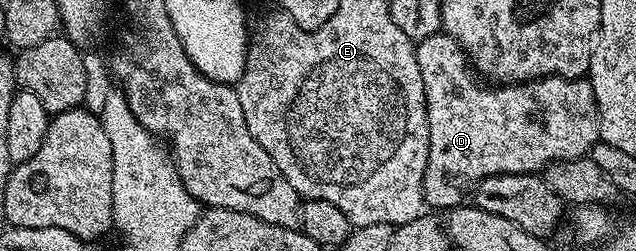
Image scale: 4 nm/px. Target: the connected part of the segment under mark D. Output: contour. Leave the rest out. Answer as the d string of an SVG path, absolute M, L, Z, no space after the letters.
M437 33L433 36L425 36L415 43L415 59L417 68L421 68L421 80L425 84L425 100L427 101L427 123L429 124L429 156L425 164L425 176L423 177L423 201L428 207L443 206L450 208L460 205L463 198L474 191L475 186L489 176L498 174L534 174L542 171L550 162L560 162L570 158L586 158L594 148L599 137L599 113L597 112L597 100L593 96L593 88L586 77L582 78L540 78L529 82L513 82L510 84L482 84L473 73L473 67L467 60L467 54L461 48L461 44L453 36L445 33Z

